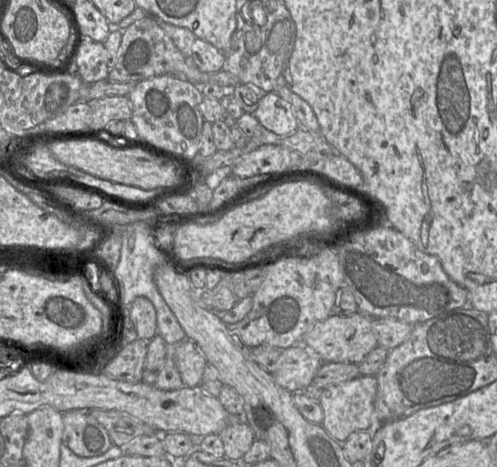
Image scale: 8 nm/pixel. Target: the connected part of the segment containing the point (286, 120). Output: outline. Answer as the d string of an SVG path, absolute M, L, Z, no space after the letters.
M268 92L260 99L253 114L263 127L280 136L288 136L299 129L299 121L291 104L276 92Z

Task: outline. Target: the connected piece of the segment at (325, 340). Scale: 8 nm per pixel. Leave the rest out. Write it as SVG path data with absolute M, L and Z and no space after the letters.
M361 313L351 316L332 314L316 324L300 342L314 351L323 362L354 364L361 362L369 352L378 346L377 337L373 331L373 318Z

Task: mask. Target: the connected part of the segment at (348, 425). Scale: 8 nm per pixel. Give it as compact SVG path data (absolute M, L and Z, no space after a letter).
M360 375L355 379L324 388L319 400L324 413L322 427L340 443L344 443L357 431L374 428L374 399L376 392L377 379L375 376Z

